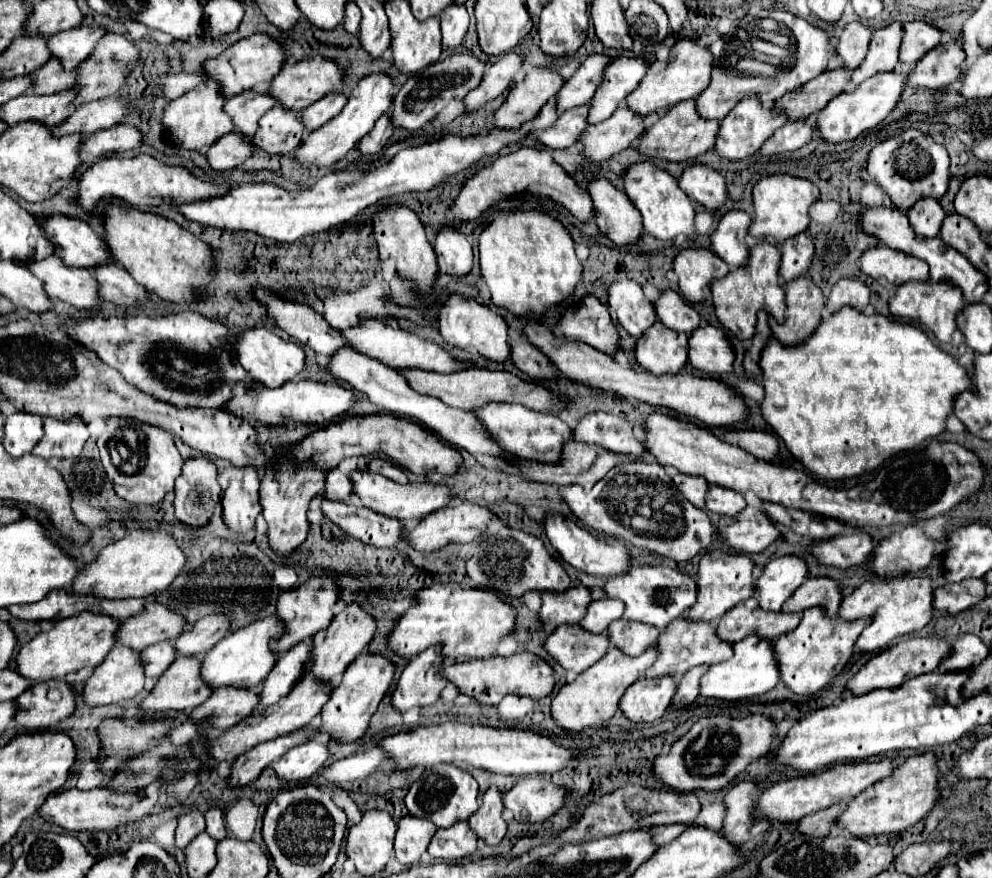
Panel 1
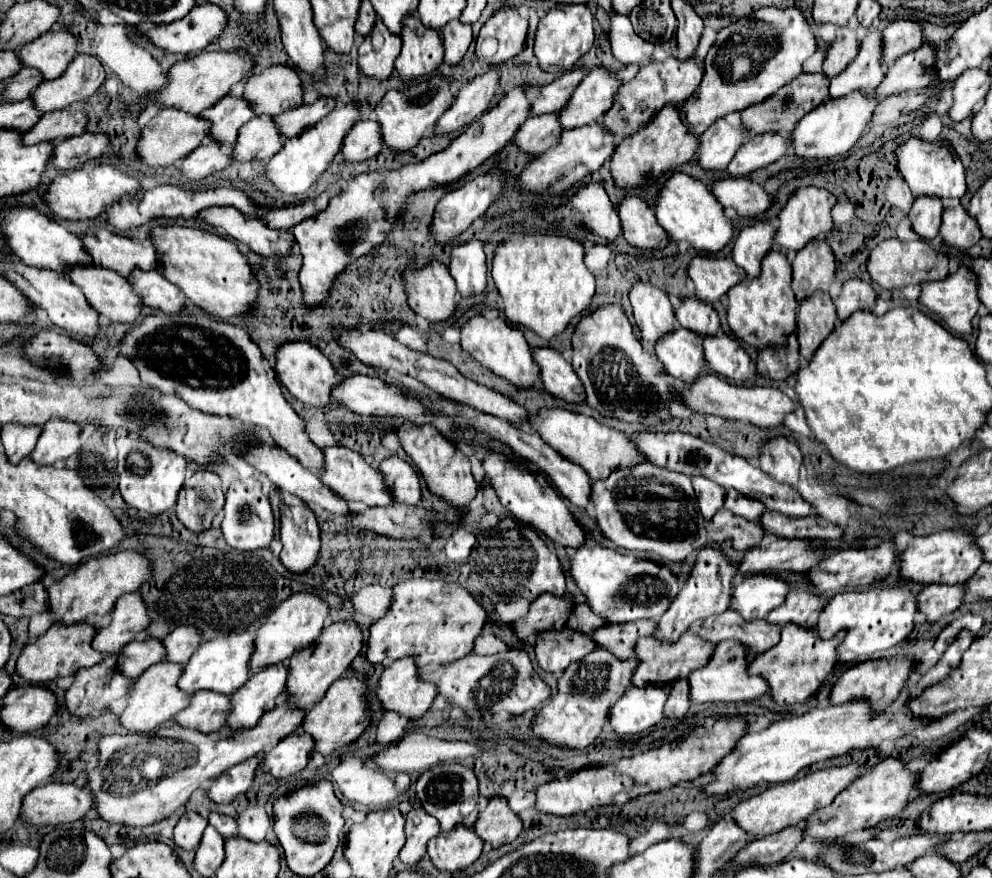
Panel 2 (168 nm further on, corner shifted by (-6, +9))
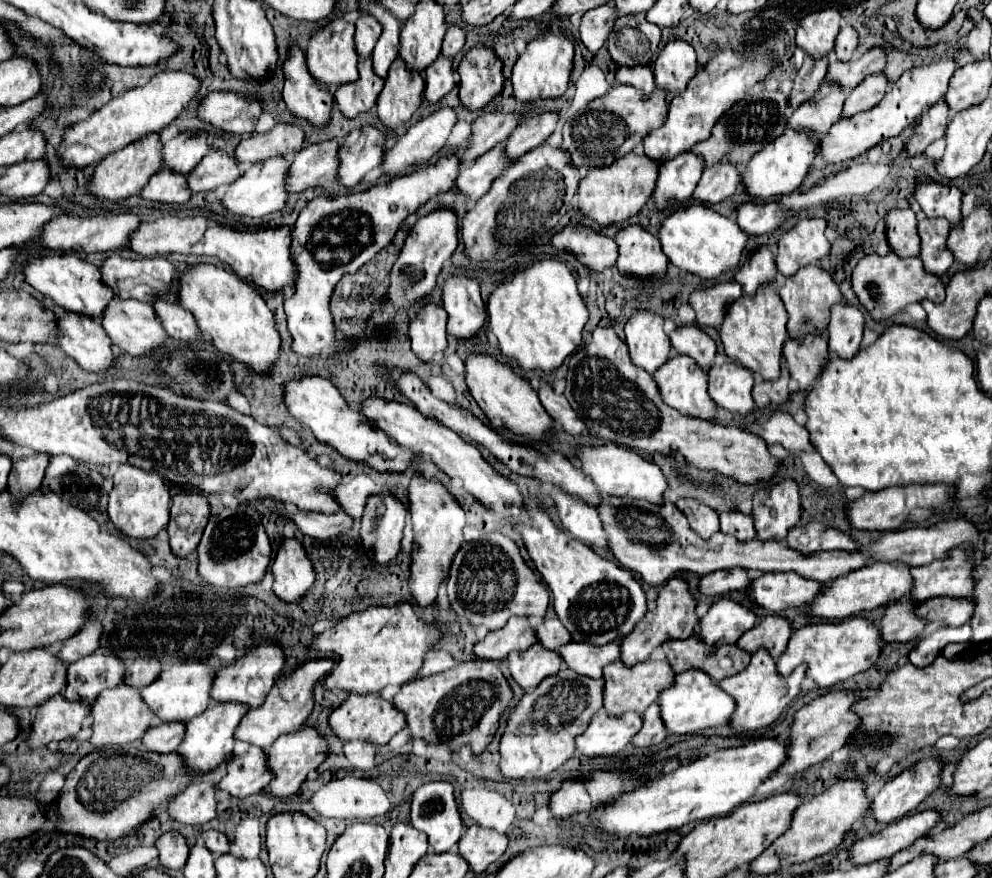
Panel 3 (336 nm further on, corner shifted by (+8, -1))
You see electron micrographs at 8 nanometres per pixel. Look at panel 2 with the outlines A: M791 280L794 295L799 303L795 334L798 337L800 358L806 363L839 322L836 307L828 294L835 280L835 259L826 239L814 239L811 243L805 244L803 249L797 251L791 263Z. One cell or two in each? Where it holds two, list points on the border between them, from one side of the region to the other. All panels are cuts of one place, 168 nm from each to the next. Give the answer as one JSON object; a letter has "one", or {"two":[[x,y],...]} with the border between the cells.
{"A":{"two":[[827,291],[816,290],[798,302]]}}

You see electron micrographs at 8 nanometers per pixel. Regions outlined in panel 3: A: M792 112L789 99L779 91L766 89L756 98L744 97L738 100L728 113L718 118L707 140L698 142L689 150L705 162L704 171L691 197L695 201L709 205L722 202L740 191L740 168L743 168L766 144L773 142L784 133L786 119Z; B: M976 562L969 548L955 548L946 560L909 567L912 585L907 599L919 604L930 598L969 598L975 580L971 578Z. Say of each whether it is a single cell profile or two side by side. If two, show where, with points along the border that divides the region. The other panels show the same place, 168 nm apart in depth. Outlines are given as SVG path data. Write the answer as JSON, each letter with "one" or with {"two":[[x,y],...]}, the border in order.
{"A":{"two":[[705,167],[715,162],[726,160],[739,168]]},"B":"one"}

